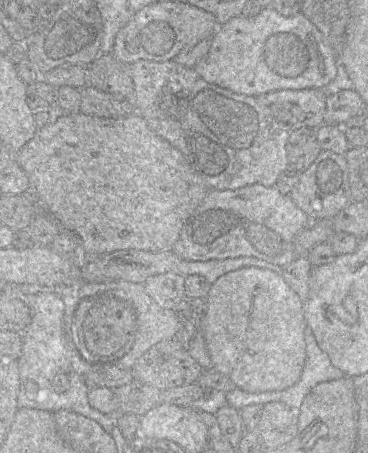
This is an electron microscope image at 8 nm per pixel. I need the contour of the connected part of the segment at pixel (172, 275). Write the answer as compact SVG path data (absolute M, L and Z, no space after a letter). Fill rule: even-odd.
M172 271L148 277L143 283L147 293L163 308L174 309L185 298L185 277Z

